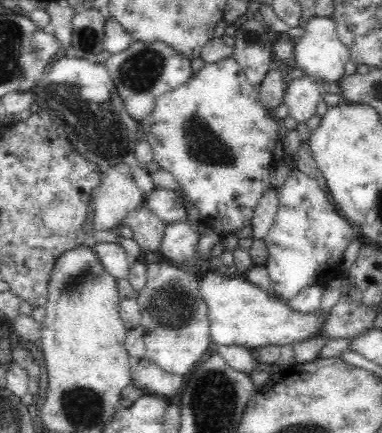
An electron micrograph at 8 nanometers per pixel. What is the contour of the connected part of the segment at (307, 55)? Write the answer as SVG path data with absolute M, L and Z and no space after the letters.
M313 16L305 27L305 34L294 44L294 57L298 74L304 74L317 84L328 82L338 84L345 77L345 65L350 60L349 49L341 43L332 17Z

